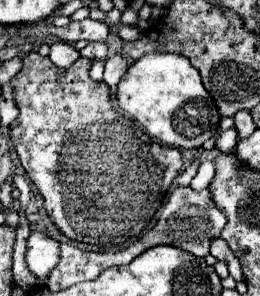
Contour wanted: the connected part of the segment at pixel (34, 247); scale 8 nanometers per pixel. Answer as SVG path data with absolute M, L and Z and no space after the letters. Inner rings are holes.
M32 232L28 238L26 262L36 278L48 278L60 260L60 244L42 232Z

